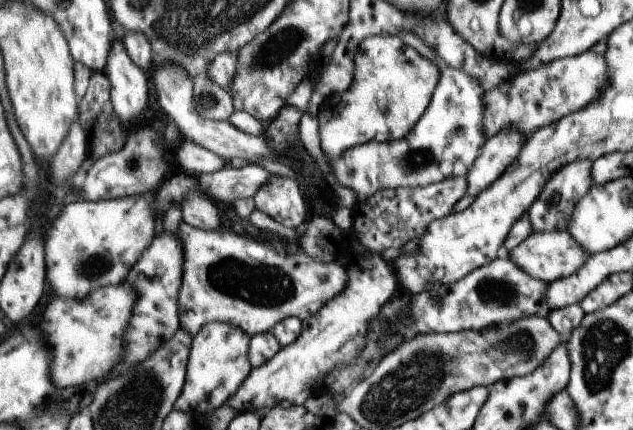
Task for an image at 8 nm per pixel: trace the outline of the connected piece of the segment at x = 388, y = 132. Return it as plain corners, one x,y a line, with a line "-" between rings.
367,36
365,40
361,40
353,55
351,84
344,91
329,94
317,110
318,137
322,154
327,158
339,158
345,150
369,141
391,142
405,138
427,108
433,89
438,84
439,75
438,66
419,56
411,46
405,46
396,36

